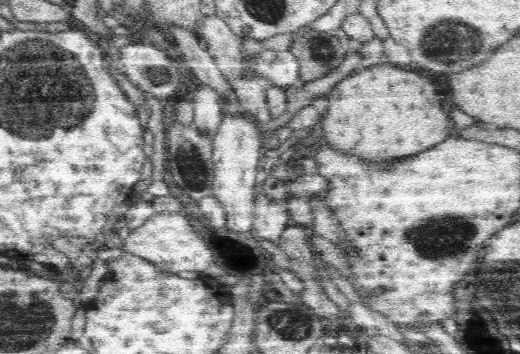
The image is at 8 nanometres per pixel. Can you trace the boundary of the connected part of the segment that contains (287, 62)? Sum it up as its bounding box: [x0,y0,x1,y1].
[243,49,300,88]

